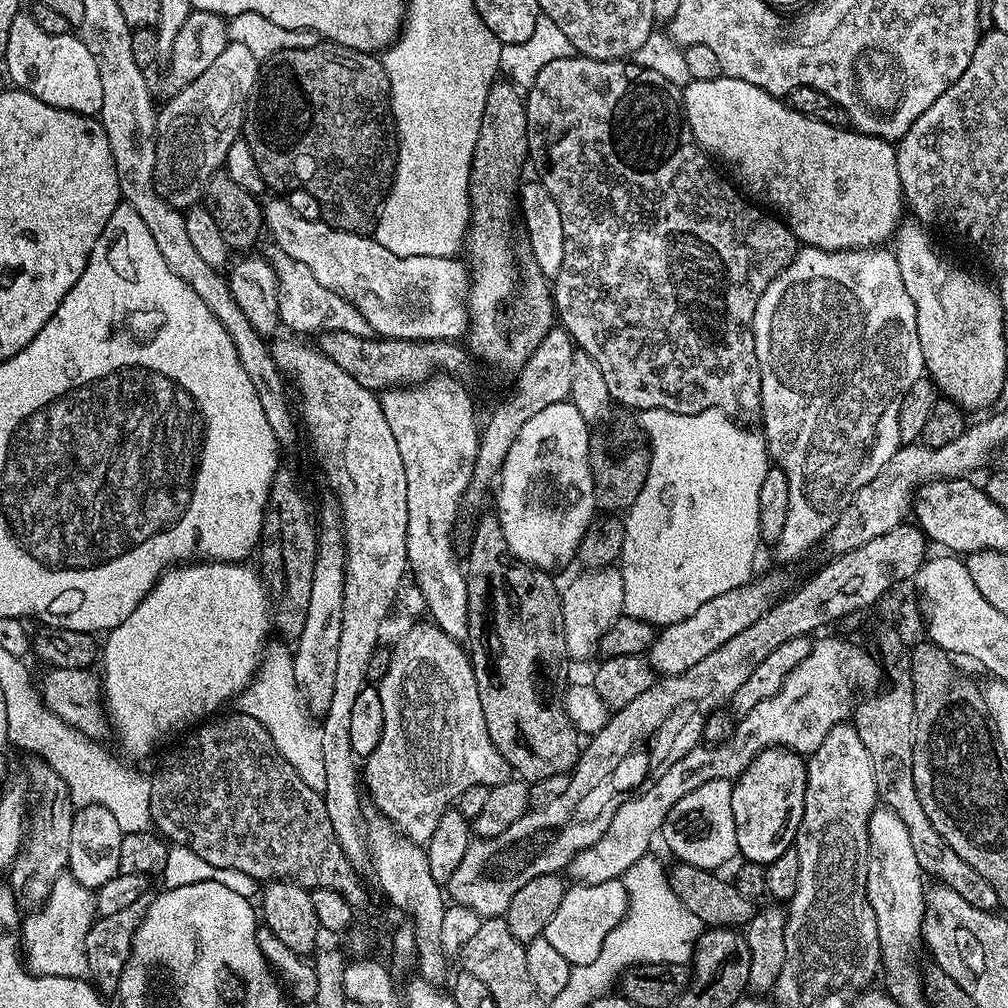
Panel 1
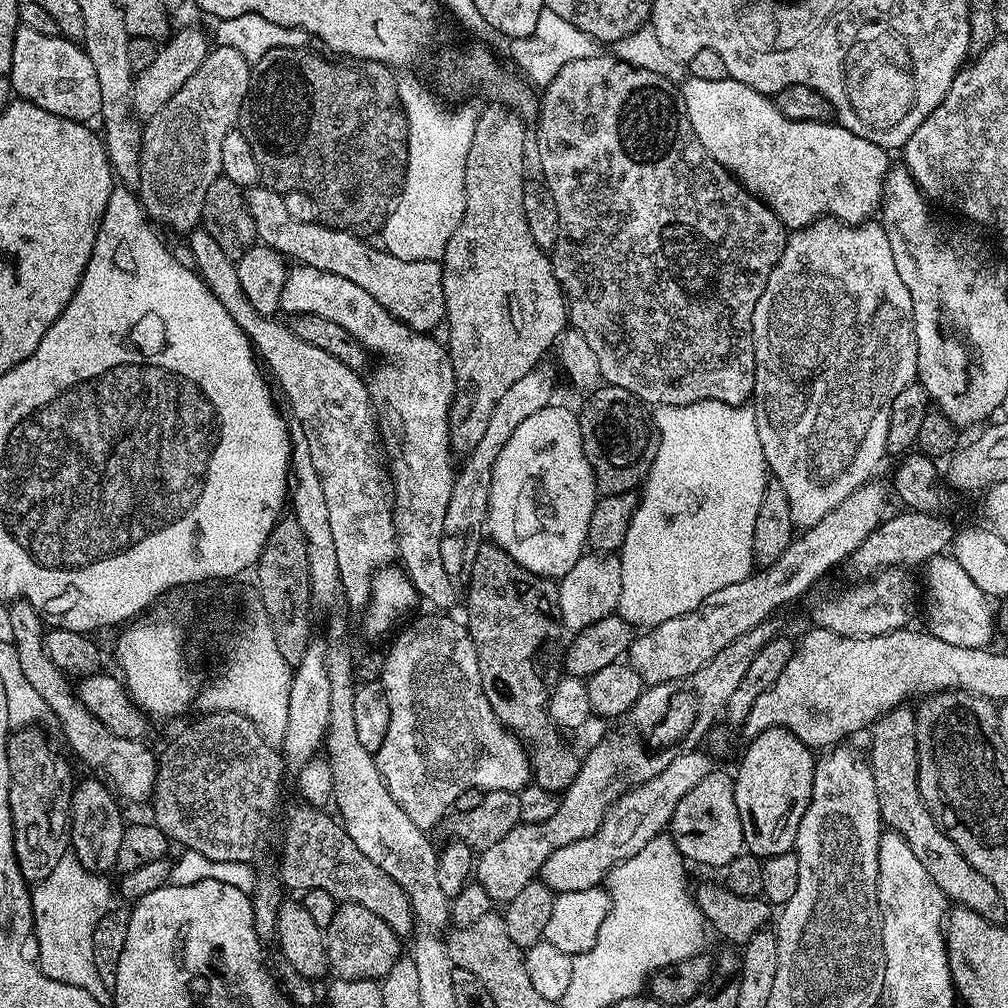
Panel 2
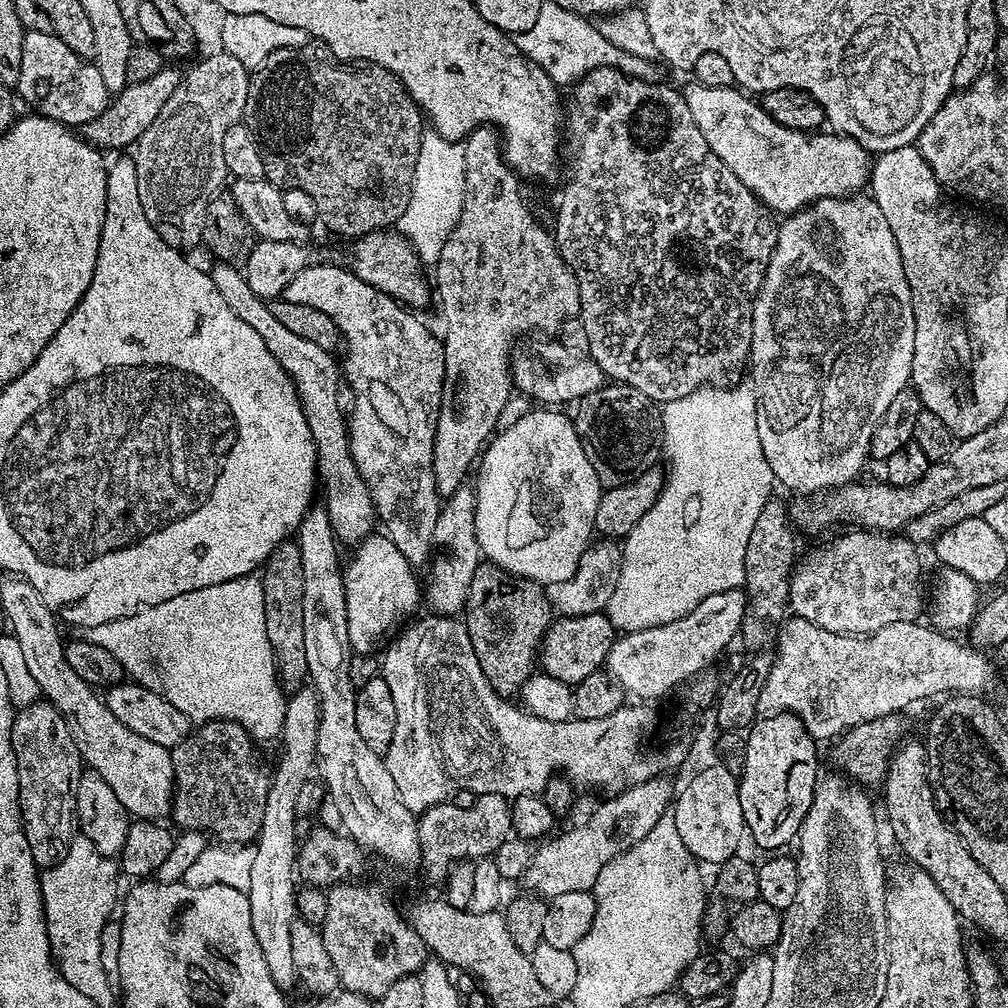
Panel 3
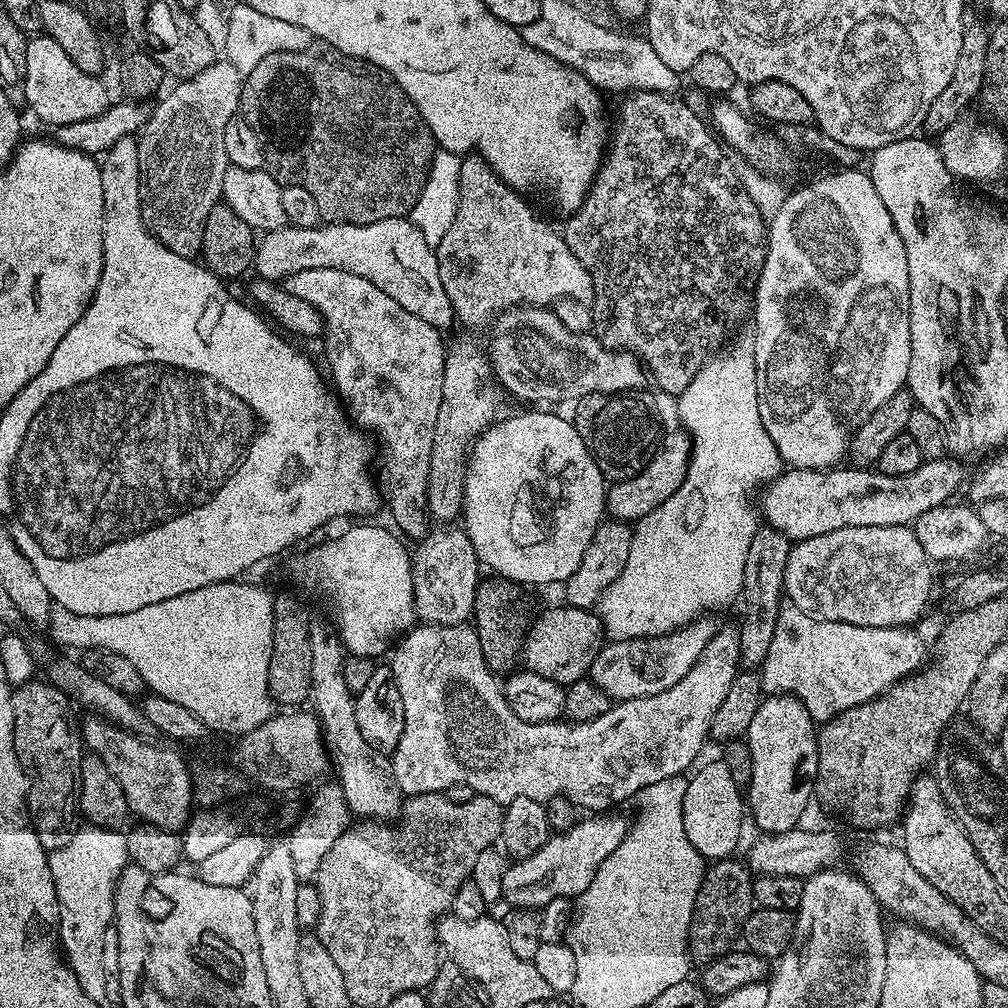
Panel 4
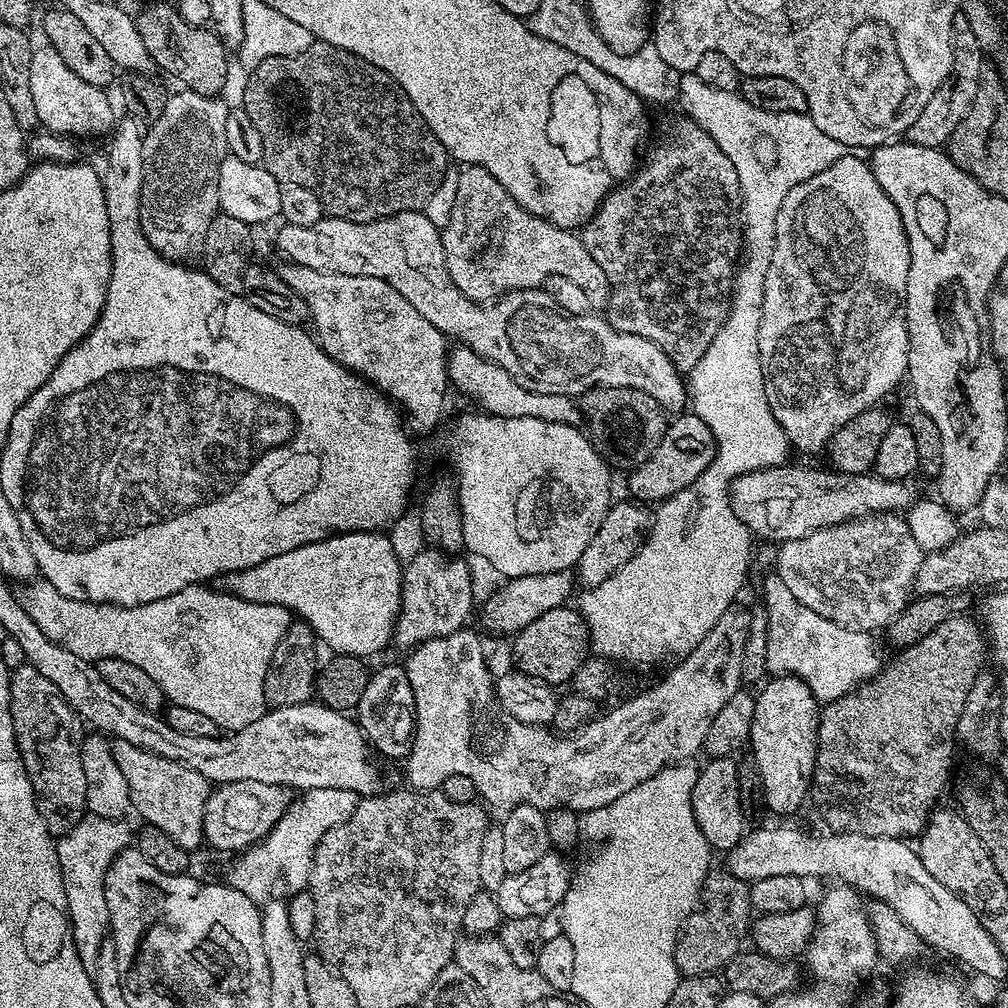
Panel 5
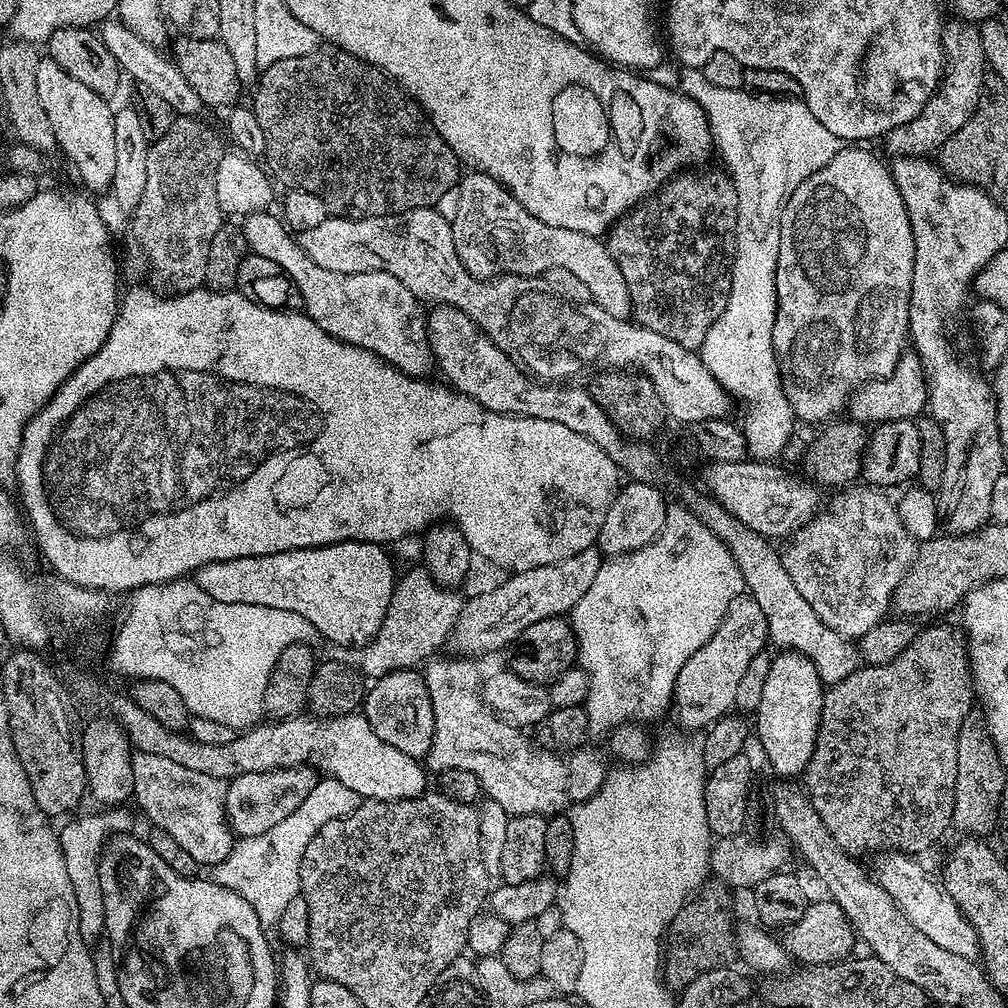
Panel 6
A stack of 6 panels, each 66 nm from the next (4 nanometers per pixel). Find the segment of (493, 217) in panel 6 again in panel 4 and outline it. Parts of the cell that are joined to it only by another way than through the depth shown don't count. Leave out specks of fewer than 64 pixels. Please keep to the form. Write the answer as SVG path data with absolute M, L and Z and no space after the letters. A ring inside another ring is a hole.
M468 154L461 159L458 190L458 210L454 214L454 222L450 222L446 238L442 238L435 249L438 278L442 278L446 298L450 298L450 306L459 323L461 320L468 328L480 328L483 324L488 326L497 314L507 312L518 304L548 306L560 297L591 301L592 276L570 250L563 235L557 229L555 232L542 217L535 216L533 205L502 182L502 178L498 178L495 170L481 156Z

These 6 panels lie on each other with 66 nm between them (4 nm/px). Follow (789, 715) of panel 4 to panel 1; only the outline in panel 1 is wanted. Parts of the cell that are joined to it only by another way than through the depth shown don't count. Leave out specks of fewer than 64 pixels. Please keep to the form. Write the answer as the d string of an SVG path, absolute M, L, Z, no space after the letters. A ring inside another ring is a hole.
M788 748L762 750L732 785L736 851L749 864L769 864L793 847L806 802L805 757Z

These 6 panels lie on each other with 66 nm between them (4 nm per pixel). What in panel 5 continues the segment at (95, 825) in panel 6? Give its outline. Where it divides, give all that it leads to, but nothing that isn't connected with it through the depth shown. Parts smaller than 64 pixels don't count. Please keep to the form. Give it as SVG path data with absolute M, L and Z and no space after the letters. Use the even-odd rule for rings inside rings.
M88 812L77 826L57 839L56 853L62 870L63 888L66 890L72 937L82 964L89 972L95 971L98 952L109 933L109 907L105 898L106 870L118 853L131 847L134 840L134 830L128 823L126 820L101 818Z

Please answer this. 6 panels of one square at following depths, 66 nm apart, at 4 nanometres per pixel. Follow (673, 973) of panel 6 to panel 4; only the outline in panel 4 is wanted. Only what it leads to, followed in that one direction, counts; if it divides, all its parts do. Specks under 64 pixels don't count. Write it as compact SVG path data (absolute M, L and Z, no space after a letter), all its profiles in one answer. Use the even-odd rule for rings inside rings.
M736 858L717 860L707 865L704 873L704 880L700 884L700 889L696 895L696 905L692 911L692 921L688 927L688 950L693 961L697 965L703 966L709 960L716 960L724 956L733 947L732 939L741 935L746 918L752 912L754 901L754 886L752 885L754 873L747 863L736 861Z

